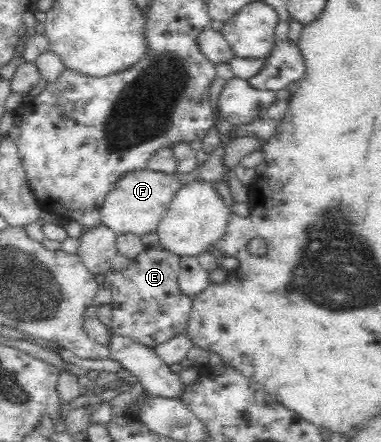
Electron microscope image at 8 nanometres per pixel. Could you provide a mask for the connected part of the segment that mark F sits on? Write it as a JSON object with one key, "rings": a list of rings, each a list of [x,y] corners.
{"rings":[[[228,133],[221,140],[220,148],[208,155],[207,159],[192,172],[164,174],[160,171],[150,170],[146,166],[140,170],[126,171],[124,174],[121,174],[113,184],[112,190],[108,191],[103,200],[100,216],[101,222],[106,224],[112,231],[116,231],[117,235],[130,233],[140,237],[157,231],[158,223],[162,220],[168,208],[170,208],[172,198],[176,196],[178,190],[188,186],[188,184],[192,184],[192,182],[198,182],[198,180],[202,182],[215,180],[225,182],[225,174],[228,170],[221,164],[221,156],[225,144],[231,138],[231,133]]]}

